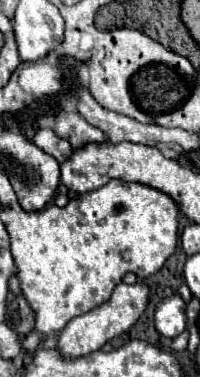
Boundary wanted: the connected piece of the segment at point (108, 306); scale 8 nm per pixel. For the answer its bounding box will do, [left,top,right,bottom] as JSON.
[58,281,150,357]

